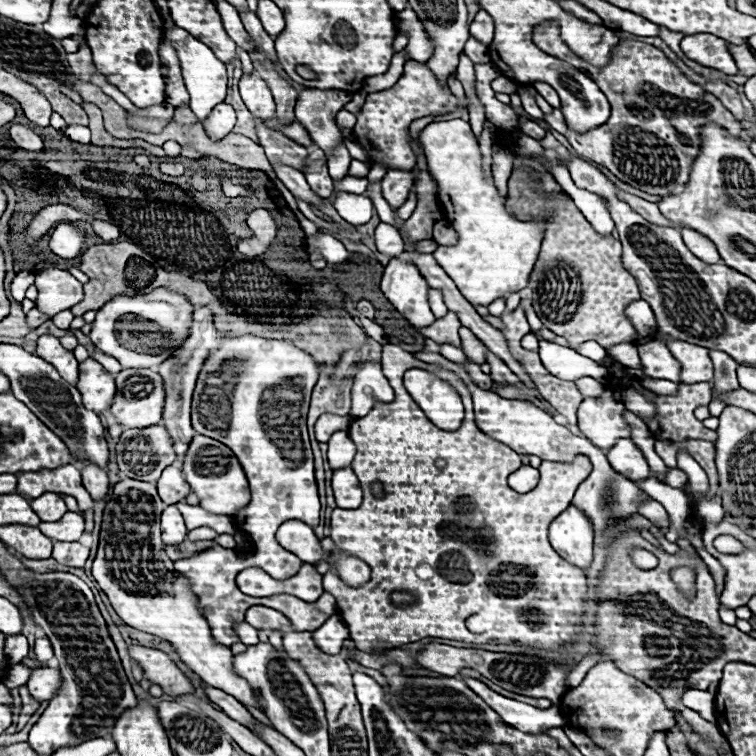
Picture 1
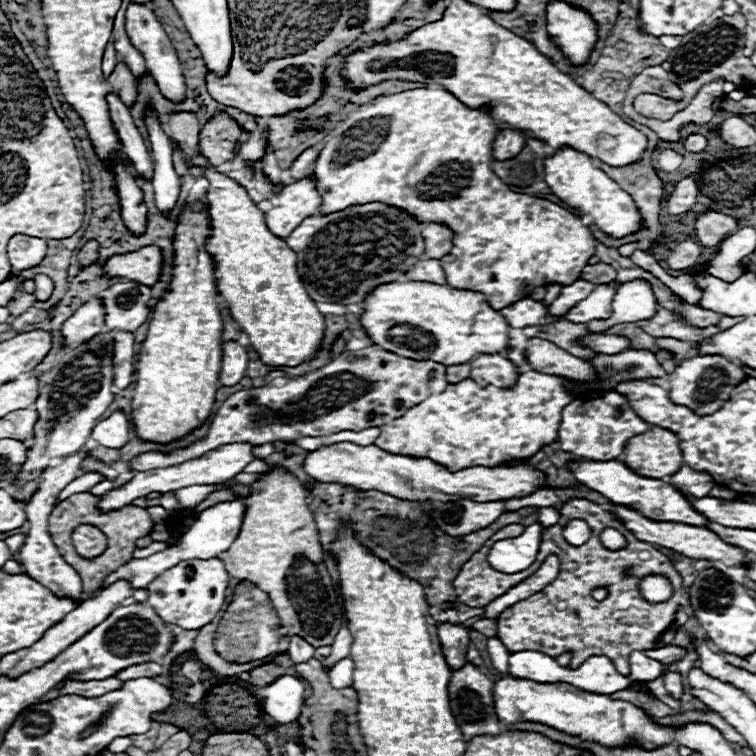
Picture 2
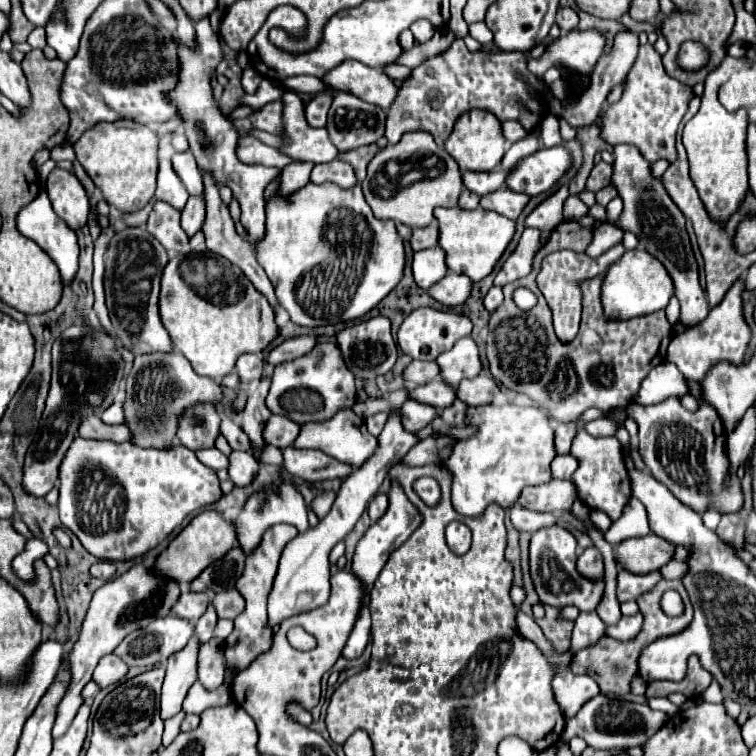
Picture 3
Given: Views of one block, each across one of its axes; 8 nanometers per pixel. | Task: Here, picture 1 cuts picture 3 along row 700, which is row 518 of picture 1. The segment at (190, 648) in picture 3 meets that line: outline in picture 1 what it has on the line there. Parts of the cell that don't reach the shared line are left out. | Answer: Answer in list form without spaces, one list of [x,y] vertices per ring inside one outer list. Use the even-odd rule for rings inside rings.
[[[172,504],[162,512],[162,542],[168,546],[178,546],[186,540],[186,526],[184,518],[178,512],[178,508]]]

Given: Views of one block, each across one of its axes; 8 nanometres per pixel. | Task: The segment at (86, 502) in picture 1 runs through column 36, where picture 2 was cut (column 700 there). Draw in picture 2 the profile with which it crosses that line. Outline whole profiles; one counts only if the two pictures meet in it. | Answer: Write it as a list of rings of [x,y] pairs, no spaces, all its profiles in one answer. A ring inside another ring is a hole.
[[[682,466],[676,474],[672,474],[668,478],[670,484],[674,484],[674,488],[678,488],[684,494],[692,494],[695,498],[707,496],[710,490],[716,485],[711,476],[692,470],[690,466]]]

